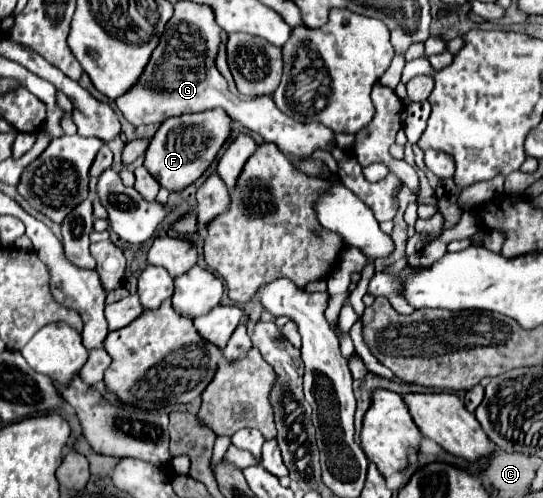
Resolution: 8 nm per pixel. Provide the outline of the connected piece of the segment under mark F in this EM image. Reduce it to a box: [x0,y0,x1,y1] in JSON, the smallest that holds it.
[143,109,231,191]

